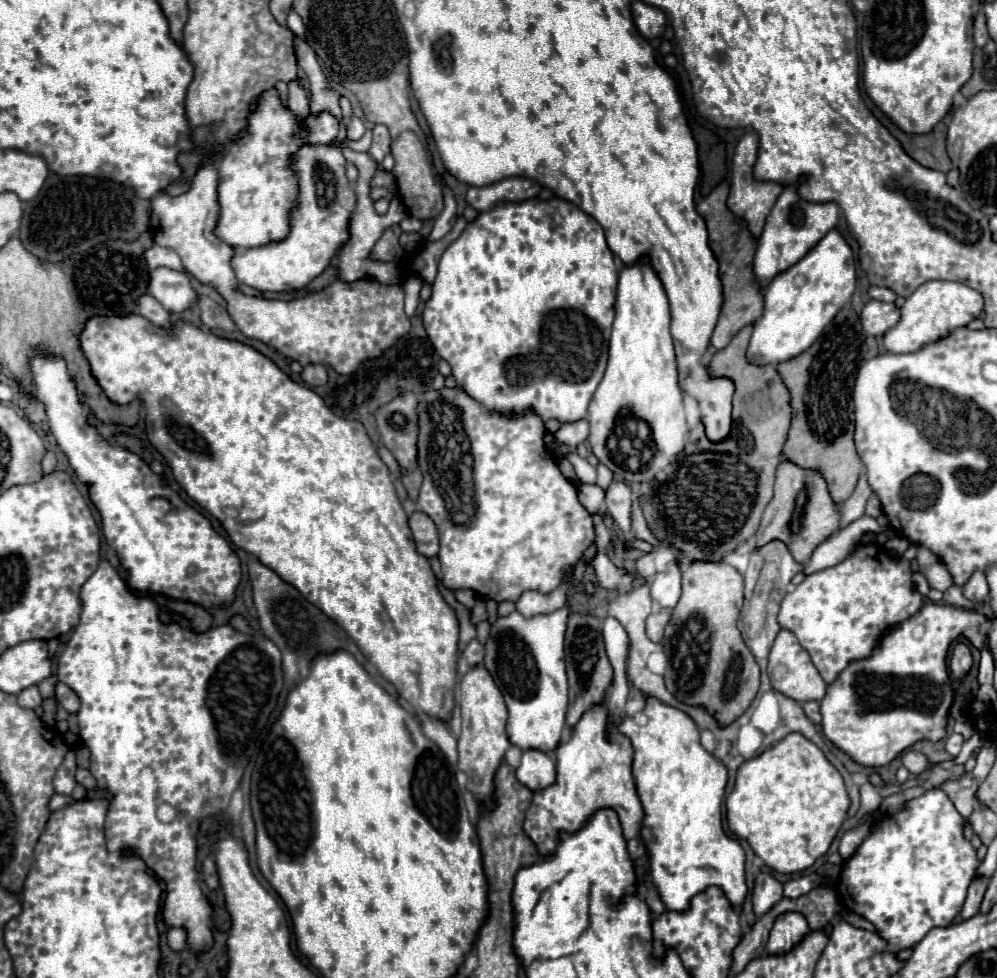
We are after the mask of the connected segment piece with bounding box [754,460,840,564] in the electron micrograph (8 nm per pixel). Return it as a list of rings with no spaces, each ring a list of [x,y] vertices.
[[[782,460],[776,472],[774,498],[766,506],[754,538],[756,548],[766,546],[770,540],[782,540],[790,548],[792,558],[800,564],[806,564],[816,546],[838,530],[838,520],[840,512],[828,494],[824,478],[814,470],[804,470],[788,460]]]

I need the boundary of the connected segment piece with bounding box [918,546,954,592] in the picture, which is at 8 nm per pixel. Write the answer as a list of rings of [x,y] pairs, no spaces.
[[[918,546],[918,552],[920,552],[920,572],[928,578],[930,586],[942,592],[948,590],[954,582],[950,572],[942,564],[942,560],[934,552],[930,552],[926,546]]]

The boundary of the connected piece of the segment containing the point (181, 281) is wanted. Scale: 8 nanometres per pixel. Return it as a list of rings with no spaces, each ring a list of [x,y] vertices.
[[[156,268],[150,274],[148,290],[168,312],[174,314],[180,314],[198,302],[198,292],[194,290],[190,278],[168,268]]]

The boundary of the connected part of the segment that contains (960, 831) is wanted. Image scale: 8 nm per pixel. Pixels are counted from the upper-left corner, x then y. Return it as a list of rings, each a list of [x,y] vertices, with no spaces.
[[[928,788],[922,796],[912,798],[906,806],[890,816],[884,816],[858,846],[854,856],[842,864],[838,880],[838,896],[846,908],[874,924],[876,932],[886,940],[890,952],[900,952],[918,944],[932,928],[948,926],[962,910],[966,890],[976,878],[980,860],[976,848],[964,838],[964,818],[954,808],[952,800],[940,788]]]

